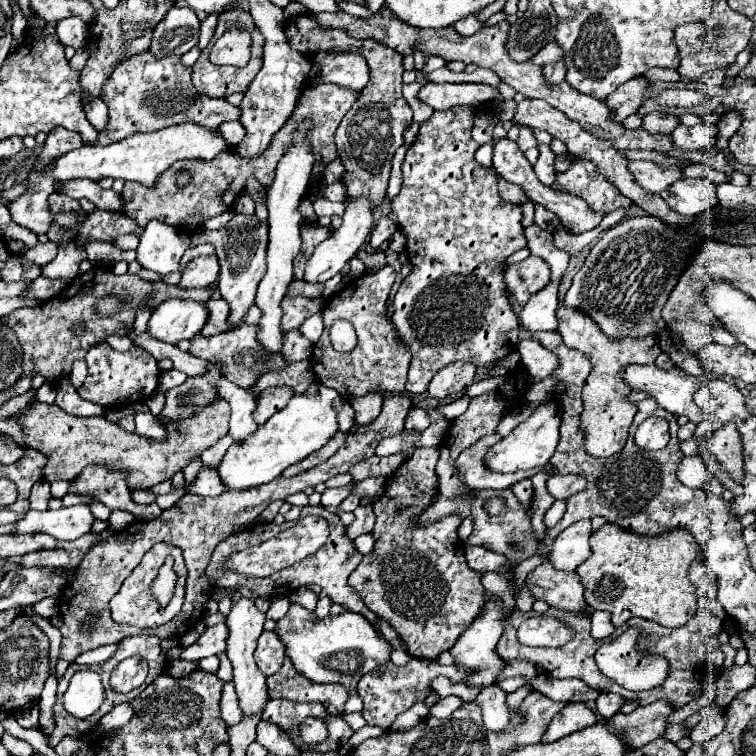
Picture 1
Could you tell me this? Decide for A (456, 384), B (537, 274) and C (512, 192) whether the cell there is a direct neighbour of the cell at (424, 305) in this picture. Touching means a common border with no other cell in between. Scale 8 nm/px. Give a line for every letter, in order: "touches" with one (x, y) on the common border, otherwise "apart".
A: touches (452, 363)
B: touches (503, 278)
C: touches (502, 196)

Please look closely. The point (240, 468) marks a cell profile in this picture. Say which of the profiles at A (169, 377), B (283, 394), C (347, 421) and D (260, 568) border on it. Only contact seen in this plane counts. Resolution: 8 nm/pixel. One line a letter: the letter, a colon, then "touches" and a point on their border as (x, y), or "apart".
A: apart
B: touches (279, 410)
C: touches (337, 412)
D: apart

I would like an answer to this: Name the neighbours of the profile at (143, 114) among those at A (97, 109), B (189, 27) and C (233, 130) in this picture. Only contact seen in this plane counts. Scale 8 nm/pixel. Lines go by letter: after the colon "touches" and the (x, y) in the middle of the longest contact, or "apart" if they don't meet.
A: touches (107, 113)
B: touches (163, 57)
C: touches (226, 121)

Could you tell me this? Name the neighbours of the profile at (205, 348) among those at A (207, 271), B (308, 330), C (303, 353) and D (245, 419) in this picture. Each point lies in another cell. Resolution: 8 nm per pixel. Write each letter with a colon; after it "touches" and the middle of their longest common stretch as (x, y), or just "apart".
A: apart
B: apart
C: touches (284, 359)
D: touches (236, 383)

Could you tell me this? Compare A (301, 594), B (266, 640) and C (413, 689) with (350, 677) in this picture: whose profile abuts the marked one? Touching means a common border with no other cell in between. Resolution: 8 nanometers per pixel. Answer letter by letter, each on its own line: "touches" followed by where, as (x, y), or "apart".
A: touches (303, 606)
B: touches (281, 643)
C: touches (369, 671)

